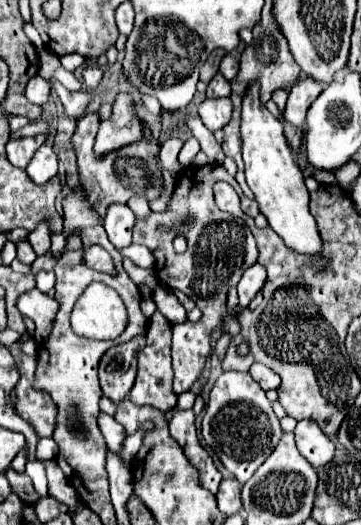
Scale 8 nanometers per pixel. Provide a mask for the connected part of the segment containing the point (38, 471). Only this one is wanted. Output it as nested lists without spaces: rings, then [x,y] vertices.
[[[28,460],[24,472],[32,478],[36,492],[40,492],[40,496],[46,496],[48,494],[48,486],[46,486],[46,470],[44,470],[44,464],[40,460]]]

